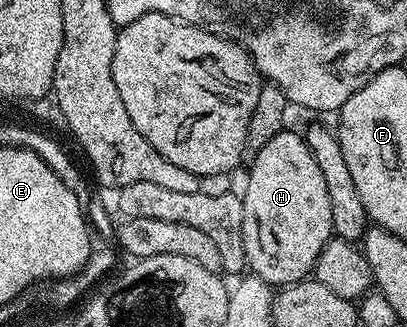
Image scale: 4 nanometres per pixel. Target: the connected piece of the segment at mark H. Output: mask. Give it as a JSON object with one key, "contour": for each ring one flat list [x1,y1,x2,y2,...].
{"contour":[[286,129,279,132,263,149,259,149,252,156,253,164,249,167,249,180,245,183,245,191,241,195,241,204,243,205,243,249,245,250,245,262,248,270,252,274,258,275,263,281,271,285,288,285,298,283,299,280,306,278,312,272,317,263,319,253,327,245,327,241,334,238,333,226,331,225,331,197,327,193,327,181,323,181,323,172,319,169,319,164,315,161,313,150,305,144,304,134,297,135,292,129]]}

